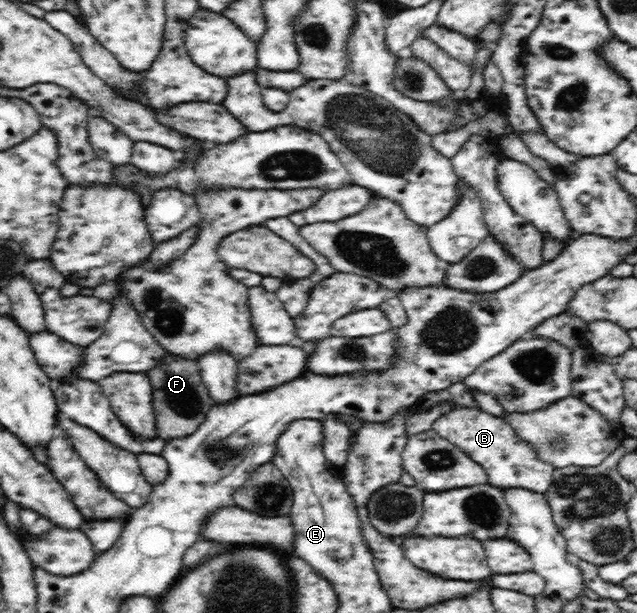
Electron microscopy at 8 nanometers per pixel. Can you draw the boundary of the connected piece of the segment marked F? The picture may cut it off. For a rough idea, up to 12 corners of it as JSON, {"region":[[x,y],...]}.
{"region":[[165,353],[145,373],[157,435],[191,435],[217,405],[195,360]]}

